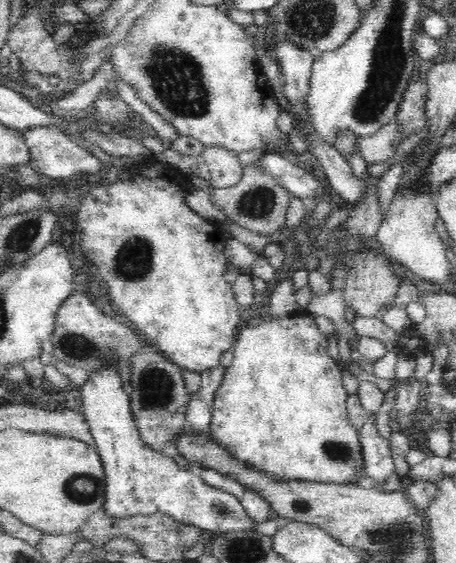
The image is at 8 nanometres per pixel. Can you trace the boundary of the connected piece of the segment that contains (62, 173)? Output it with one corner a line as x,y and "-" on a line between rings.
44,124
28,128
21,132
21,136
25,139
30,151
29,165
36,174
46,175
50,179
70,179
72,175
76,175
80,171
104,176
100,159
78,146
67,133
56,126

